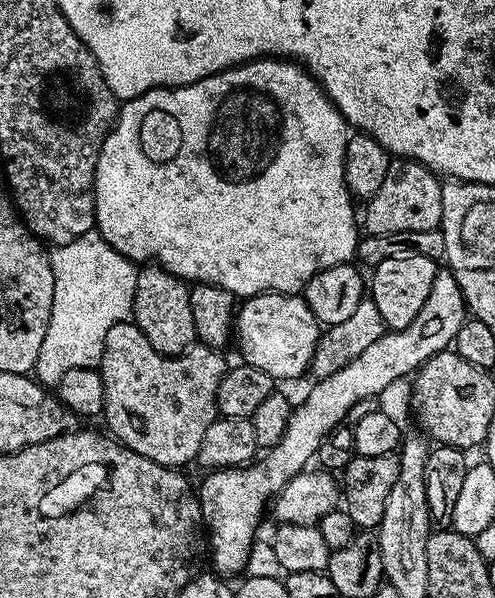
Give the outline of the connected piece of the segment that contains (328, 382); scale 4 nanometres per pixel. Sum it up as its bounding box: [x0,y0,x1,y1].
[198,271,469,576]

